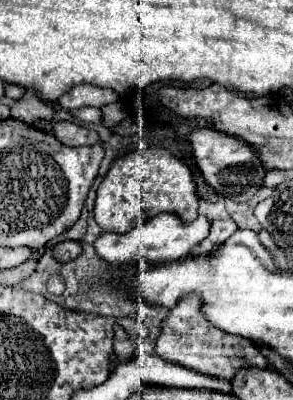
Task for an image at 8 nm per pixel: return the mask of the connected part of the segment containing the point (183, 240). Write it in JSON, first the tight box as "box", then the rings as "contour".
{"box":[95,214,211,266],"contour":[[[157,214],[155,218],[131,228],[125,234],[103,232],[95,240],[95,250],[97,250],[97,256],[109,264],[121,264],[121,262],[139,262],[143,266],[165,264],[165,262],[189,256],[189,252],[203,238],[207,238],[209,228],[211,228],[211,222],[207,216],[197,216],[193,222],[185,222],[177,214]]]}

